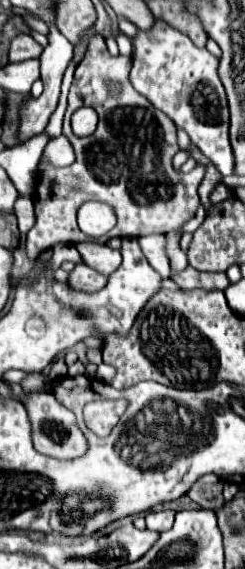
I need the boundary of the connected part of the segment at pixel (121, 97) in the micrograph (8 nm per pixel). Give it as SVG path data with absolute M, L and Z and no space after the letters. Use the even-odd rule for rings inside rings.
M101 34L91 36L87 52L75 70L75 78L73 78L71 92L69 92L69 104L67 104L67 112L63 118L63 134L69 138L69 142L75 150L75 162L69 168L51 168L43 162L39 164L39 184L37 184L37 202L35 202L37 222L27 234L29 258L37 258L43 250L51 248L57 242L77 244L77 242L93 240L93 238L85 236L77 226L77 208L85 200L101 200L101 202L115 206L115 210L117 210L117 226L109 234L105 234L103 238L97 238L95 242L99 242L99 244L107 244L107 240L111 240L115 236L139 238L139 236L147 236L151 232L167 234L173 228L181 226L179 218L193 218L195 216L195 210L199 206L197 188L205 176L205 168L199 164L189 174L181 174L181 172L173 170L171 160L177 154L177 128L173 126L173 122L165 114L161 114L157 108L153 108L153 104L149 104L145 96L137 94L133 90L133 86L127 78L129 66L131 66L131 58L109 54ZM113 82L119 84L117 94L111 92ZM83 106L91 106L99 116L99 126L97 126L95 134L91 134L89 138L77 138L69 126L71 114Z

